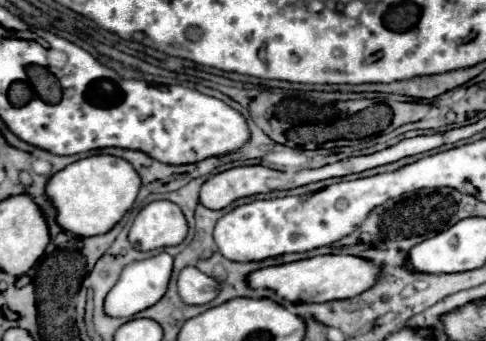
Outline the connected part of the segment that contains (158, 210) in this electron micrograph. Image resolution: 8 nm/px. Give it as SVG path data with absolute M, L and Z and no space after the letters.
M169 200L147 204L129 230L129 242L135 250L149 252L165 246L177 246L187 236L187 222L179 206Z

